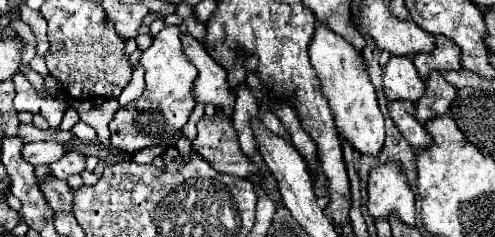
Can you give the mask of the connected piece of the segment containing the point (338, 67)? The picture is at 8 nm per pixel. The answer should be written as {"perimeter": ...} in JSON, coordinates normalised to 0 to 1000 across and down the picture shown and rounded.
{"perimeter":[[[644,97],[624,181],[624,241],[644,316],[648,384],[665,426],[665,460],[673,477],[685,570],[701,586],[725,646],[762,654],[778,595],[778,511],[766,468],[758,367],[745,333],[745,300],[729,224],[689,148]]]}

